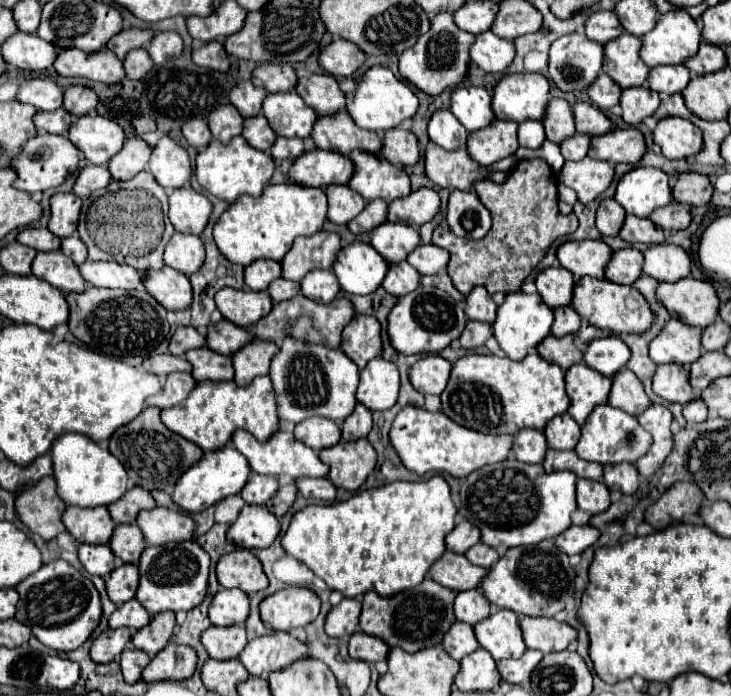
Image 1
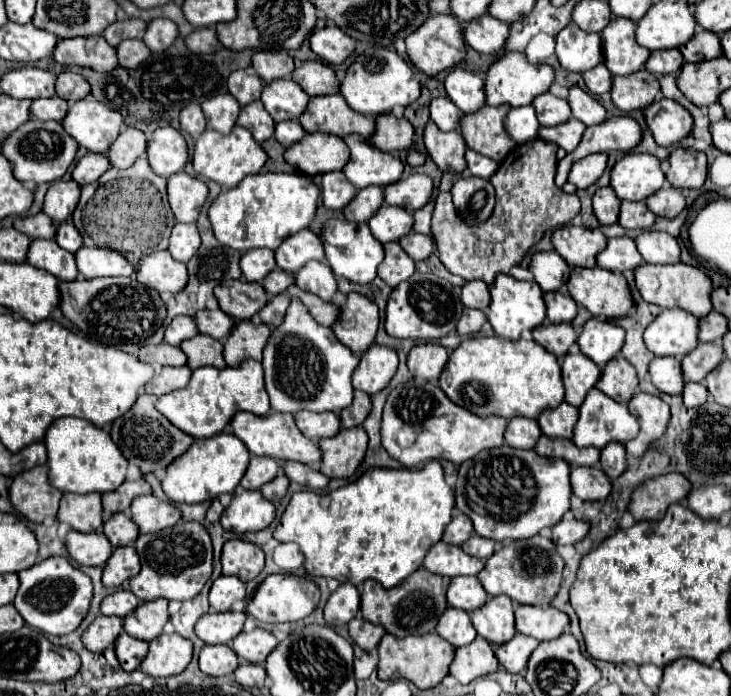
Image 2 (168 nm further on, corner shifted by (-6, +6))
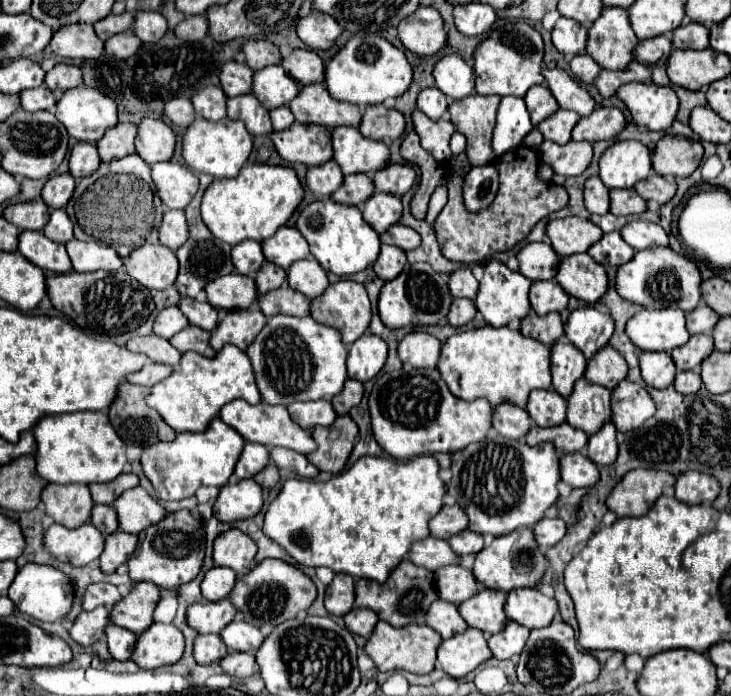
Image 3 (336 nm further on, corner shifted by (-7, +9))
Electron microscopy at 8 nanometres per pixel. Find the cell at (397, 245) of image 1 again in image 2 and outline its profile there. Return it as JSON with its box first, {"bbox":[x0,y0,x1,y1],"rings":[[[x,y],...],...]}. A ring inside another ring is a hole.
{"bbox":[369,203,413,243],"rings":[[[383,203],[377,215],[371,217],[369,229],[379,243],[399,241],[413,229],[413,215],[403,207],[391,207]]]}

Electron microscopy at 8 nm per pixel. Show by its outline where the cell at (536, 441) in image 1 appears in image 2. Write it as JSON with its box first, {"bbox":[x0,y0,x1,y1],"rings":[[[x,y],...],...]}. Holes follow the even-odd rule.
{"bbox":[505,417,541,449],"rings":[[[515,417],[507,421],[507,431],[505,431],[505,443],[517,449],[533,449],[537,439],[541,437],[541,429],[535,419],[527,417]]]}

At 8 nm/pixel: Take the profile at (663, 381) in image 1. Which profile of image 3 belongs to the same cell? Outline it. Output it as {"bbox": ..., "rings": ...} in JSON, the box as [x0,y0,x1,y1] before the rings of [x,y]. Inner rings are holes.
{"bbox":[640,352,676,388],"rings":[[[644,352],[640,358],[642,378],[652,388],[668,388],[674,382],[676,366],[668,352]]]}

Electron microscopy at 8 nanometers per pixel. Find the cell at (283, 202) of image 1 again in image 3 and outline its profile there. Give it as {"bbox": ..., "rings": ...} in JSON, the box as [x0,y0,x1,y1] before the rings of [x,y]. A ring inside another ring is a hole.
{"bbox":[202,164,304,246],"rings":[[[246,164],[238,178],[224,178],[214,180],[202,198],[202,220],[208,226],[208,230],[220,238],[222,242],[236,246],[242,240],[256,240],[264,242],[266,238],[274,236],[278,228],[286,226],[286,222],[292,218],[292,214],[298,210],[298,206],[304,202],[304,188],[302,182],[292,166],[268,166],[268,164]]]}

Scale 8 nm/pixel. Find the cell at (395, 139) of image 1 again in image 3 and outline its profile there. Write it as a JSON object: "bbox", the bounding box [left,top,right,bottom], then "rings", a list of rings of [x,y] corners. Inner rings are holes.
{"bbox":[360,104,406,140],"rings":[[[384,104],[368,106],[364,112],[364,120],[360,124],[360,132],[370,140],[396,140],[404,134],[406,120],[398,110],[388,110]]]}

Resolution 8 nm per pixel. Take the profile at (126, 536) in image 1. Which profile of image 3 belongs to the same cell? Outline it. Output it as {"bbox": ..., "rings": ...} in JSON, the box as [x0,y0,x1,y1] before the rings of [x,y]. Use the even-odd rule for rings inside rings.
{"bbox":[92,504,118,534],"rings":[[[96,504],[92,510],[92,524],[104,534],[114,534],[118,530],[118,516],[112,510],[112,506],[100,506]]]}

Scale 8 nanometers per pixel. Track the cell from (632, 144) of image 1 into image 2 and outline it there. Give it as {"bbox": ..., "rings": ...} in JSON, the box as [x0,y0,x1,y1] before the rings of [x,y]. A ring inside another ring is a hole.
{"bbox":[555,115,641,187],"rings":[[[629,115],[611,117],[599,125],[587,127],[579,147],[573,153],[567,153],[563,161],[559,161],[557,173],[555,173],[555,184],[563,187],[567,173],[571,169],[571,161],[577,161],[595,151],[605,151],[605,153],[617,151],[617,149],[631,151],[639,141],[641,141],[641,127]]]}

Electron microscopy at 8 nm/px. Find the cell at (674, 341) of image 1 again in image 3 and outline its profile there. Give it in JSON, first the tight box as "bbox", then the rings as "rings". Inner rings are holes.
{"bbox":[626,308,688,352],"rings":[[[678,308],[642,310],[626,326],[630,340],[640,350],[664,350],[672,352],[688,342],[686,318]]]}

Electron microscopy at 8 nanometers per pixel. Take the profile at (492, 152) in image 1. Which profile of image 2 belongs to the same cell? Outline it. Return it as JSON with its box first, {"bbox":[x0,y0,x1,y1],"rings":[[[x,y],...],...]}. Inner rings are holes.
{"bbox":[459,105,515,163],"rings":[[[483,105],[477,111],[477,115],[461,115],[459,127],[467,147],[477,153],[483,153],[489,159],[495,159],[497,163],[503,161],[509,149],[515,145],[503,127],[507,111],[509,111],[507,105],[503,107]]]}

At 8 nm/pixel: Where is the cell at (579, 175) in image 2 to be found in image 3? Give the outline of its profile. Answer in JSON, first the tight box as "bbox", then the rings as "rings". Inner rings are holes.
{"bbox":[540,140,592,176],"rings":[[[548,140],[542,142],[540,146],[542,160],[554,168],[556,174],[562,176],[580,176],[592,162],[592,144],[590,142],[574,142],[570,140],[568,144],[552,144]]]}

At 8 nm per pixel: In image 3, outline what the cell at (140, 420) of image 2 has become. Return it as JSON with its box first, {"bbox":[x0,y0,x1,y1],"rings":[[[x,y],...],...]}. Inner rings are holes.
{"bbox":[110,382,176,448],"rings":[[[124,382],[118,398],[110,408],[110,422],[124,442],[136,442],[142,448],[154,442],[172,442],[176,432],[164,422],[164,418],[146,404],[150,388]]]}

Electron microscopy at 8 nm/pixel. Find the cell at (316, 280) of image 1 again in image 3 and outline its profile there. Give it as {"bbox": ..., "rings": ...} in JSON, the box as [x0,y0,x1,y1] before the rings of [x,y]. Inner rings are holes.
{"bbox":[286,258,330,298],"rings":[[[304,258],[294,262],[286,274],[288,274],[288,284],[310,298],[322,296],[324,290],[330,286],[328,274],[324,272],[324,268],[320,268],[316,258]]]}

